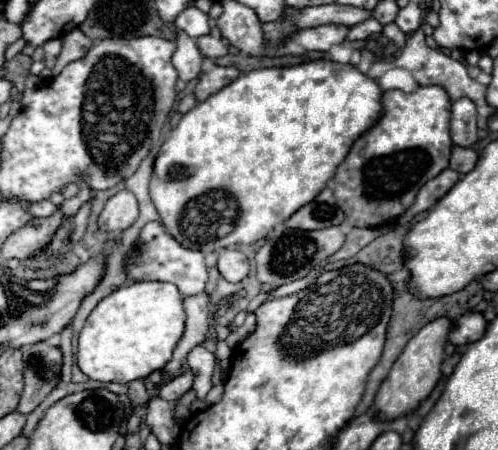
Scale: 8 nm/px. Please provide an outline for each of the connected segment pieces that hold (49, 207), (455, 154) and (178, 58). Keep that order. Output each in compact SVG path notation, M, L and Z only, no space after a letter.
M41 200L41 202L27 202L27 204L23 204L25 206L25 210L31 214L31 216L51 216L55 210L57 210L57 206L55 204L51 204L49 200Z
M453 146L449 168L453 168L459 174L467 174L467 172L471 172L475 168L475 164L477 164L477 152L475 150Z
M177 32L177 34L179 34L179 38L177 38L177 50L173 54L173 66L179 74L179 78L189 82L201 74L203 56L201 56L199 48L195 46L193 38L185 36L183 32Z

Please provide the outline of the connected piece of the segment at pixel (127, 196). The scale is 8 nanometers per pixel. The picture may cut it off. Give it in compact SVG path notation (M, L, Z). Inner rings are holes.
M121 190L107 200L103 212L99 214L99 230L107 234L117 234L127 230L137 220L139 208L131 192Z

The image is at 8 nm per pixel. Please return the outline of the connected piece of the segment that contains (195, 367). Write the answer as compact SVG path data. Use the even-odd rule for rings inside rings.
M195 346L187 356L187 366L195 374L193 388L199 400L205 400L207 392L211 390L211 376L215 370L215 354L209 352L205 346Z

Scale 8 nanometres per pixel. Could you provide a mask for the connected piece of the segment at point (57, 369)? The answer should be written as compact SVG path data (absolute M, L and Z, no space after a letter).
M45 342L23 346L21 352L23 352L23 364L25 364L23 368L25 390L21 394L17 412L27 416L59 384L63 354L59 348L47 346Z

